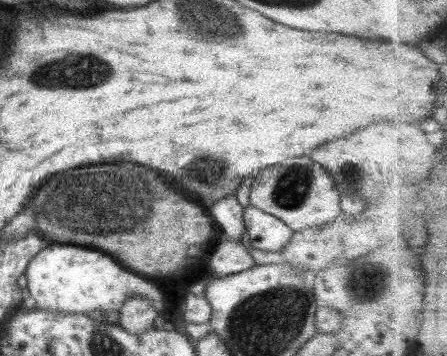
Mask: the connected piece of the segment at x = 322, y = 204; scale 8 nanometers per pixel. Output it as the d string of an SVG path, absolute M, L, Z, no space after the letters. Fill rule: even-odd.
M307 156L287 158L281 164L262 168L251 181L249 205L281 220L292 231L329 224L342 213L335 182L323 168L319 168L319 164L311 162Z

